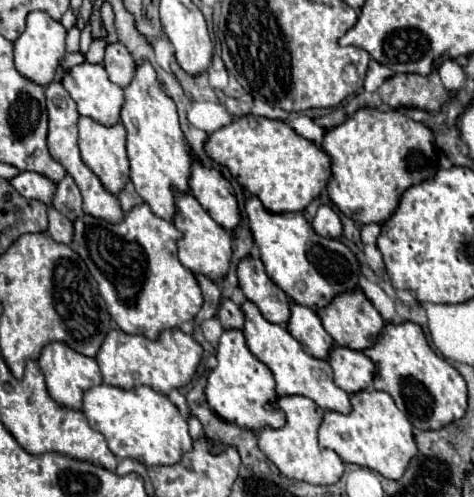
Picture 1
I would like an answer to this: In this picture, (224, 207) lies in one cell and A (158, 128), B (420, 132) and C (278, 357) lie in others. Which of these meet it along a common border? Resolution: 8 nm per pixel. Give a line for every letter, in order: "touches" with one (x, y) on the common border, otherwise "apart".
A: touches (189, 177)
B: apart
C: apart

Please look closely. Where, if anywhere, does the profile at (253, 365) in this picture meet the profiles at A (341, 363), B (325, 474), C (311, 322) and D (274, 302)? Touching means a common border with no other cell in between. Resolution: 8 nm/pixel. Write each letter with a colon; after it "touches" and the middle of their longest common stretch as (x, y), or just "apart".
A: apart
B: touches (284, 418)
C: apart
D: apart

